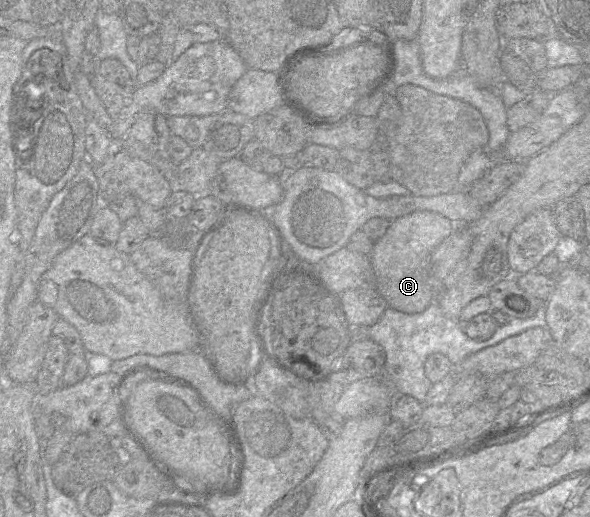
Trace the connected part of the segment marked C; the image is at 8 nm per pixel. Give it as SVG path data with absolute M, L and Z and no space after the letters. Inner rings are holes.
M414 211L391 221L386 233L374 243L369 255L375 288L389 308L406 314L417 314L434 302L430 286L430 256L454 231L455 222L430 211Z

